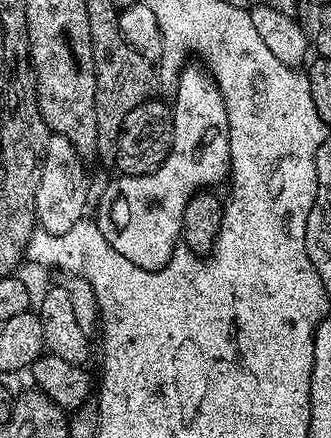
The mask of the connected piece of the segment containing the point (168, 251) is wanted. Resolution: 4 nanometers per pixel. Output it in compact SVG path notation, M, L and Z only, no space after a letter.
M184 67L179 73L179 87L174 89L175 104L171 114L171 149L165 162L155 172L147 176L120 175L119 180L111 184L107 192L107 200L111 209L107 212L107 224L102 225L103 235L124 258L129 258L146 272L156 272L169 262L181 240L183 215L189 198L197 190L207 190L211 184L219 184L228 179L231 171L231 151L229 150L229 118L225 114L225 102L221 98L215 81L202 67Z

